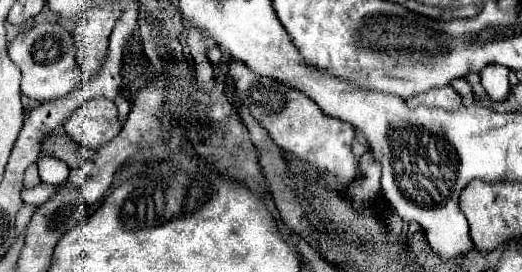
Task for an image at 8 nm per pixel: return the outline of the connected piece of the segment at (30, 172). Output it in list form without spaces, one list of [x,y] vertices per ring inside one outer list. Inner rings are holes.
[[[31,164],[27,170],[25,170],[25,180],[23,180],[23,186],[25,188],[35,188],[39,184],[39,172],[37,172],[37,164]]]

